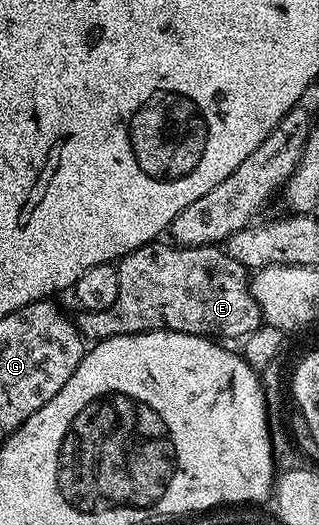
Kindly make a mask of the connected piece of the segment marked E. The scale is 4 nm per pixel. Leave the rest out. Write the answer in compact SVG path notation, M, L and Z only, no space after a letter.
M153 243L151 245L143 245L134 251L130 251L125 257L120 258L118 268L118 299L114 299L111 307L106 307L106 311L80 311L75 314L74 320L76 328L80 331L80 336L89 342L95 343L105 341L111 337L118 335L130 335L131 333L153 333L155 329L163 329L169 333L185 333L186 335L198 335L199 337L207 337L209 339L228 339L224 337L237 337L243 339L251 335L254 331L258 331L262 324L260 308L252 294L250 284L250 270L242 263L238 263L238 259L234 259L228 254L227 248L220 245L177 245L175 243L167 243L168 245L160 245L161 243Z

